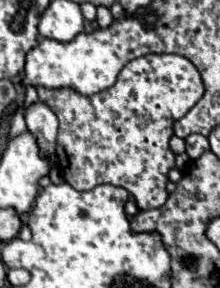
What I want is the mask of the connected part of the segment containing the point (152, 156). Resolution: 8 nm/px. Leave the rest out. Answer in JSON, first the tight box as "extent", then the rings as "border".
{"extent":[38,54,204,210],"border":[[[148,54],[136,58],[122,68],[114,86],[92,96],[76,94],[72,88],[38,88],[40,102],[44,102],[60,120],[56,154],[60,158],[58,168],[64,180],[76,190],[92,190],[98,184],[122,186],[132,198],[136,198],[140,210],[160,208],[166,202],[168,170],[174,168],[176,158],[168,146],[168,140],[174,134],[172,126],[200,100],[200,94],[204,94],[200,72],[192,66],[192,62],[178,54]]]}

